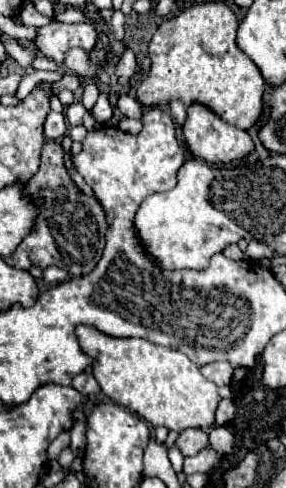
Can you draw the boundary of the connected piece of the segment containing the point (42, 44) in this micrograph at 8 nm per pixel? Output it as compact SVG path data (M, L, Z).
M51 22L49 26L39 28L39 34L33 44L43 56L53 58L55 62L63 62L65 52L69 48L79 46L91 50L95 42L97 42L97 32L89 22L81 22L81 24Z

